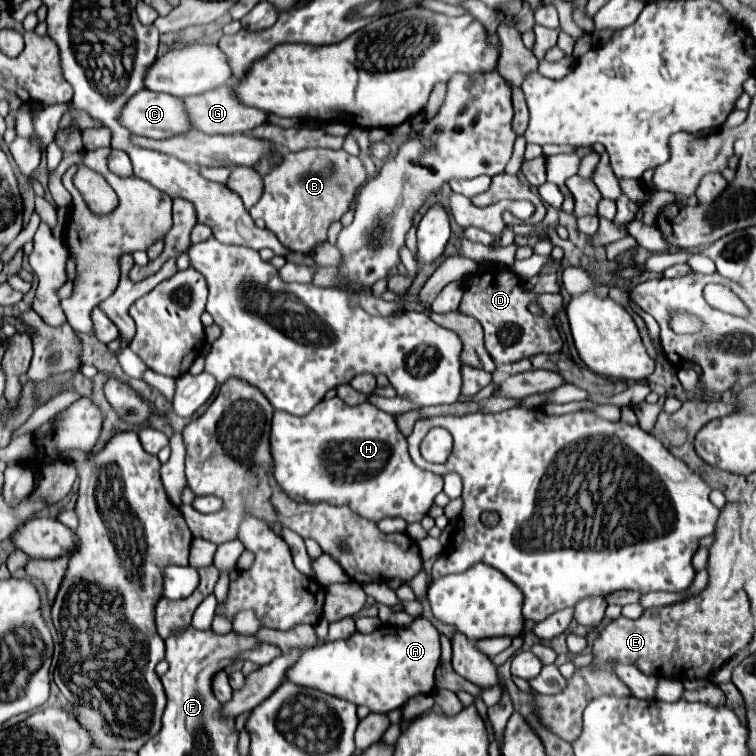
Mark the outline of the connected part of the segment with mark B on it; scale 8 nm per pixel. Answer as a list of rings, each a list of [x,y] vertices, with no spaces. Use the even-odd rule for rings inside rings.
[[[309,148],[287,152],[281,166],[263,176],[263,196],[249,212],[253,220],[261,218],[265,228],[271,230],[285,248],[307,254],[327,240],[329,224],[349,210],[365,180],[367,172],[361,160],[357,156],[349,156],[345,150]]]

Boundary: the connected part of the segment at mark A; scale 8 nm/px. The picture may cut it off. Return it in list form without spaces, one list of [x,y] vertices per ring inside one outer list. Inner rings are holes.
[[[417,618],[407,628],[383,624],[371,634],[355,632],[347,640],[321,642],[303,656],[287,672],[287,680],[303,688],[317,688],[335,698],[367,706],[371,712],[389,712],[401,708],[417,694],[435,690],[435,668],[439,664],[441,644],[439,632],[427,618]]]

